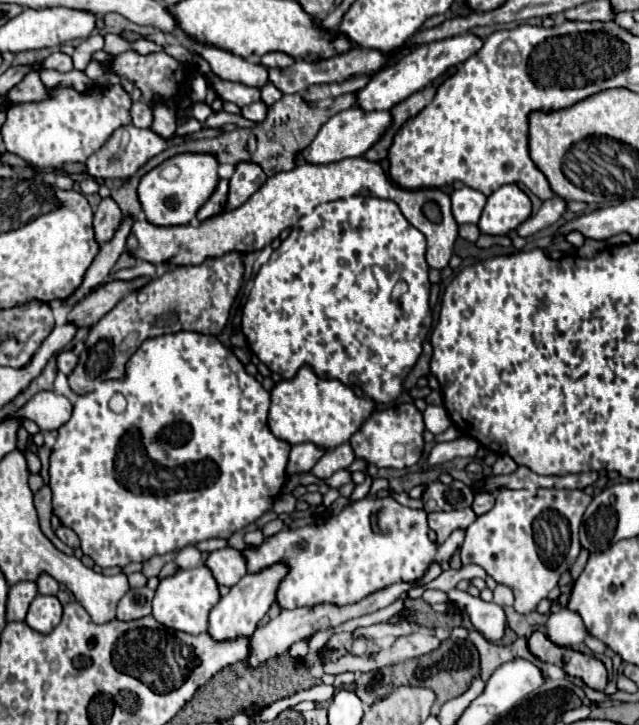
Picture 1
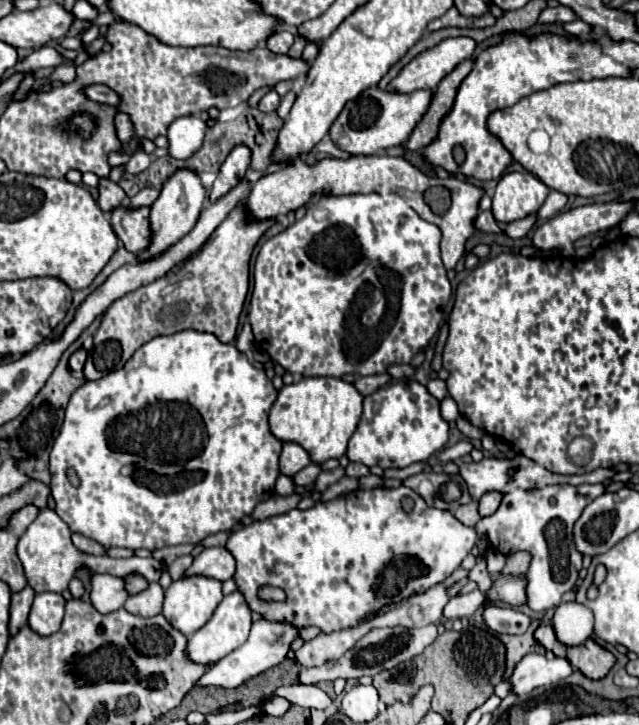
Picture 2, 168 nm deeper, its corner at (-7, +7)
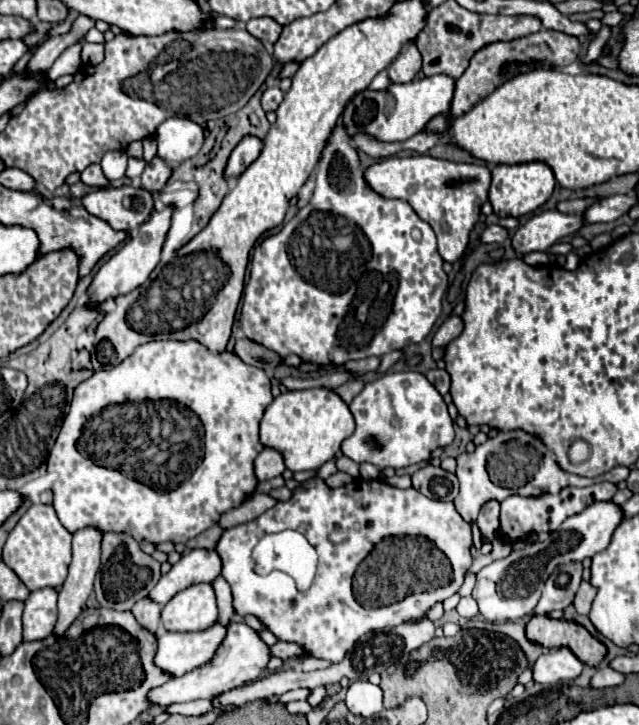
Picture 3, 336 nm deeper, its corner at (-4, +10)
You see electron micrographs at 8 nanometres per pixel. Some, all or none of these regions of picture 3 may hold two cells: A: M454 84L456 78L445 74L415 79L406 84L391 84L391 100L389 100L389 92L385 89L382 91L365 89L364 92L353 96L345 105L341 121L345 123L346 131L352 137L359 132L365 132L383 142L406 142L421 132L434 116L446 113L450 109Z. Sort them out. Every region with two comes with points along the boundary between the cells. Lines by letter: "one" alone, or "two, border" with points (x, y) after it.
A: one

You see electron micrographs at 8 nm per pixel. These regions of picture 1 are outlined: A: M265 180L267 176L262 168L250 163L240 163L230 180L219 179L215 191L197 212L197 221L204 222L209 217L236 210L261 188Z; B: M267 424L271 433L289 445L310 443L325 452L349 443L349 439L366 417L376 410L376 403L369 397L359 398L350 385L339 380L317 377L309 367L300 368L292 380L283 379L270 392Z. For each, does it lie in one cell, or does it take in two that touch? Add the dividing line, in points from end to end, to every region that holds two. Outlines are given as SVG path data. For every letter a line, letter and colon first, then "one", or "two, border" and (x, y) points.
A: two, border (230, 180), (222, 208), (223, 211)
B: one

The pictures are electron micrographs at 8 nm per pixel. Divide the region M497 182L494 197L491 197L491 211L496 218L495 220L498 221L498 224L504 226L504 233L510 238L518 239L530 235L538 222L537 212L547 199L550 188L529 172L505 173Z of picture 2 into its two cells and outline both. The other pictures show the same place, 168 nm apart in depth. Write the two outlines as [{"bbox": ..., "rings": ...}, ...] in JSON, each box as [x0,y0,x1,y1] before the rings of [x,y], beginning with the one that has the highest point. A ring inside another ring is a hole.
[{"bbox":[491,172,550,226],"rings":[[[529,172],[505,173],[497,182],[491,211],[501,226],[537,213],[549,195],[550,188]]]},{"bbox":[504,213,538,239],"rings":[[[531,213],[530,215],[526,215],[523,219],[518,219],[516,221],[512,221],[512,223],[504,225],[504,233],[513,239],[525,237],[534,231],[537,222],[538,214]]]}]

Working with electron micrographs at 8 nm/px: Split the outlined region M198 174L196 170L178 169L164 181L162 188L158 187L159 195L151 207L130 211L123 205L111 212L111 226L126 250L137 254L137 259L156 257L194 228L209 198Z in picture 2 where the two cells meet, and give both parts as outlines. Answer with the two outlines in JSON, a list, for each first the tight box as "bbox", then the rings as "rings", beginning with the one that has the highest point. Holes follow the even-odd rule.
[{"bbox":[137,169,209,259],"rings":[[[178,169],[174,171],[162,188],[158,187],[159,195],[150,209],[150,228],[152,228],[152,242],[150,247],[145,249],[143,253],[137,254],[137,259],[148,259],[160,255],[174,245],[178,240],[184,237],[194,228],[198,222],[201,211],[205,202],[208,201],[209,193],[206,192],[206,187],[202,185],[199,172],[192,169]]]},{"bbox":[111,205,152,254],"rings":[[[123,205],[114,209],[111,215],[111,226],[126,250],[139,254],[150,247],[152,228],[150,228],[150,209],[148,207],[130,211]]]}]

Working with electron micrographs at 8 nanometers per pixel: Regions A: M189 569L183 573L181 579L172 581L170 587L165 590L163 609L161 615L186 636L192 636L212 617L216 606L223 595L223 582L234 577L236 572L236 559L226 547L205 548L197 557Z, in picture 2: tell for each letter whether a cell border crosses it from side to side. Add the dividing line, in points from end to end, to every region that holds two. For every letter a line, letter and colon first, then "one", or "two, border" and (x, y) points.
A: two, border (183, 576), (203, 574), (211, 578), (217, 578), (222, 582)

